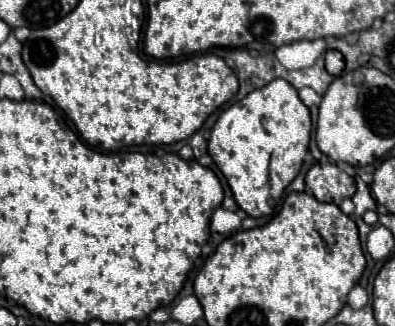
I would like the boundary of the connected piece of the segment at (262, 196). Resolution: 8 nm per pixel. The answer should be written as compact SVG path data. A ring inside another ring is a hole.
M274 79L262 89L254 89L218 117L208 141L208 153L224 173L242 211L250 217L264 217L274 211L272 203L282 197L302 167L310 131L310 111L300 101L298 91L284 79Z

